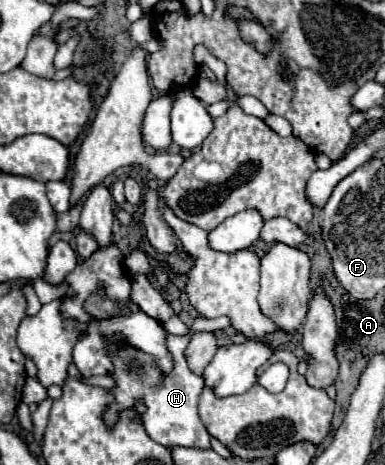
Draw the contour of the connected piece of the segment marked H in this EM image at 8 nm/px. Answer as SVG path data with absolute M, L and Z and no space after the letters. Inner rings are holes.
M199 318L199 320L195 320L195 324L191 326L191 332L187 336L173 336L173 334L167 336L167 346L169 346L169 352L173 354L173 360L175 360L175 368L171 374L161 374L155 368L153 358L149 358L147 354L143 354L135 348L129 348L129 346L121 346L119 354L113 360L113 364L115 364L113 378L117 382L117 388L111 390L115 396L115 404L105 412L107 426L113 426L117 422L119 410L133 408L133 402L141 400L147 406L147 412L141 416L141 420L145 422L147 434L155 442L169 446L169 448L173 448L173 446L209 448L211 436L205 430L205 426L201 424L201 418L197 414L197 400L199 400L199 394L203 388L203 376L193 374L189 370L189 364L185 362L187 342L195 330L201 330L201 326L203 326L203 320Z

